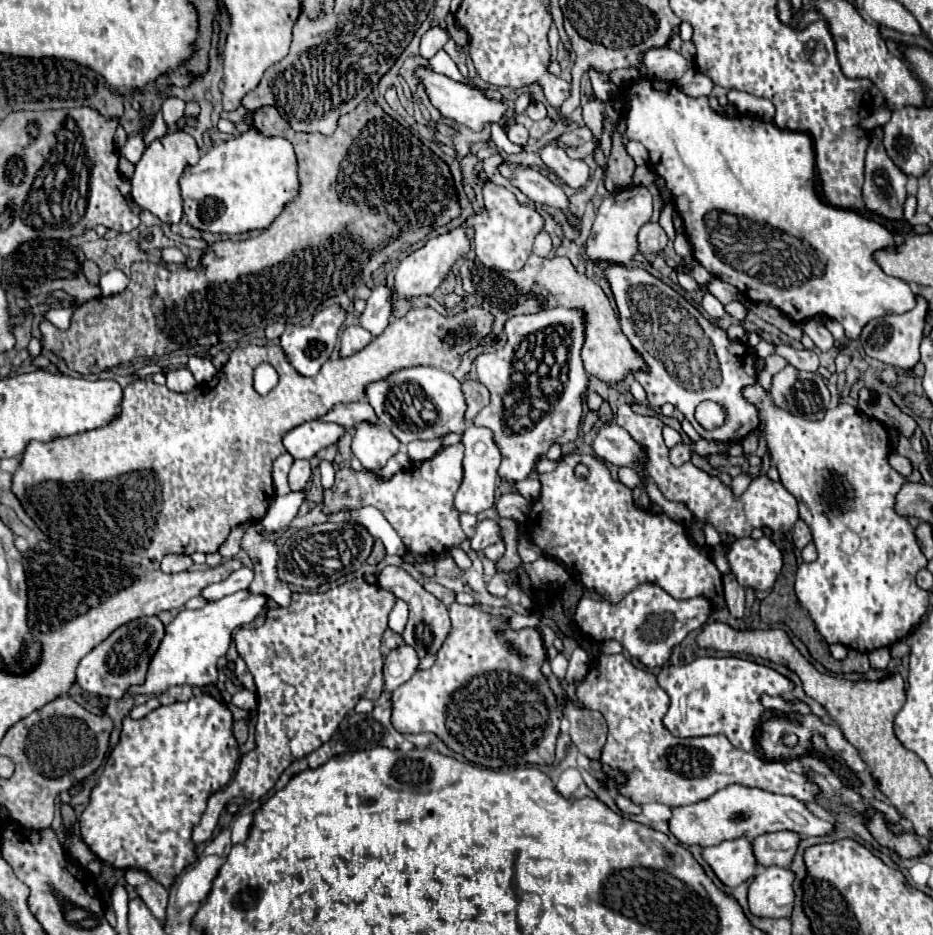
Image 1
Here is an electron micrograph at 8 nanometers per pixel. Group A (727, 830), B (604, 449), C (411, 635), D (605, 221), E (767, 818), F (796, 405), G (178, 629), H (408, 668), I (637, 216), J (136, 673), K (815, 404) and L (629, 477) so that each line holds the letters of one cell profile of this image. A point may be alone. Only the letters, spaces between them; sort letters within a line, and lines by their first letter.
A E
B
C
D I
F K
G
H
J
L

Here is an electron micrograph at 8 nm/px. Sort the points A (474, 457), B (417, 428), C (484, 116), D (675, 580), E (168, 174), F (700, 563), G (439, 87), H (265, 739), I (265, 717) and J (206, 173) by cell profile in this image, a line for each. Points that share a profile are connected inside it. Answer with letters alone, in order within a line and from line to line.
A
B
C G
D F
E
H I
J

